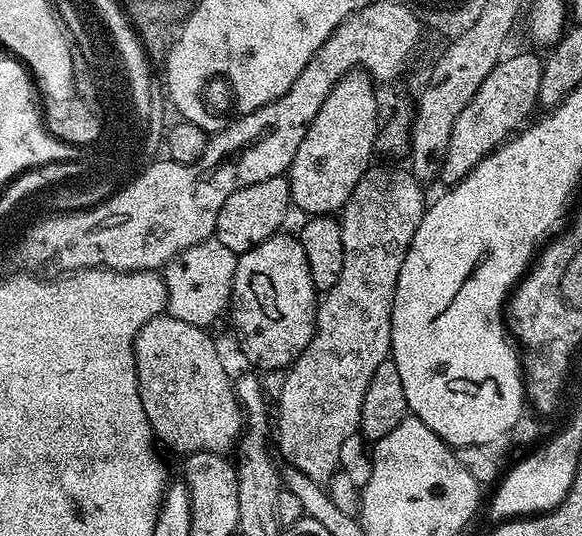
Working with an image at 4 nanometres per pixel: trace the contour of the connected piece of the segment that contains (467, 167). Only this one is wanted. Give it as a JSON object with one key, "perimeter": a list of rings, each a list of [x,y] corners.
{"perimeter":[[[511,54],[491,68],[487,80],[479,84],[479,92],[471,96],[471,104],[459,112],[459,120],[455,120],[455,128],[451,128],[451,144],[447,144],[447,156],[439,175],[446,187],[452,188],[465,179],[490,152],[502,146],[510,135],[520,131],[534,117],[533,109],[538,109],[542,59],[533,54]]]}

